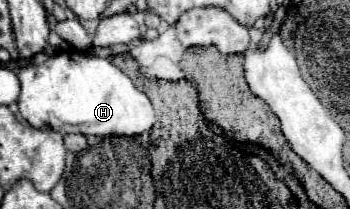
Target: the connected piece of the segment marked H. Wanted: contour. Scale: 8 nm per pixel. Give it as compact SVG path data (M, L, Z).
M71 50L49 56L41 64L29 64L19 70L21 94L19 114L33 128L51 128L83 136L139 136L155 124L155 112L149 98L135 88L127 74L107 58Z

